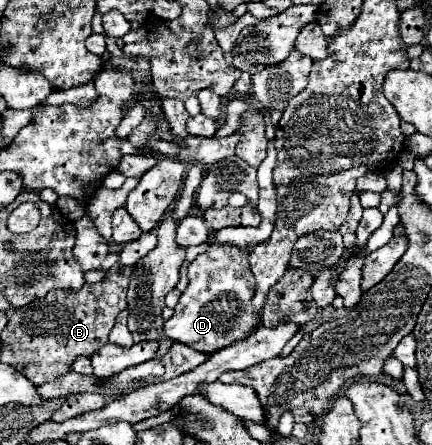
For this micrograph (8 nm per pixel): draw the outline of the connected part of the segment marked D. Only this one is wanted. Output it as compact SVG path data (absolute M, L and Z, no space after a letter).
M213 243L205 253L189 263L189 285L183 291L175 313L165 321L163 333L197 351L213 353L239 339L245 339L259 327L257 313L251 305L255 293L255 277L249 269L249 253L235 245Z

